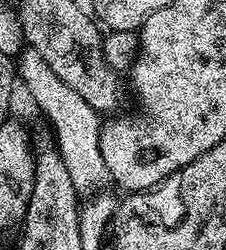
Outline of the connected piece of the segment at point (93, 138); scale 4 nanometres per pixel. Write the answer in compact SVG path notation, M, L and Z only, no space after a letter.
M27 46L23 50L20 57L17 56L16 59L17 76L26 83L26 87L38 105L39 112L52 125L60 156L70 169L70 177L77 191L92 193L103 188L100 186L106 183L108 170L106 161L102 161L100 133L104 123L101 114L54 73L37 49Z

